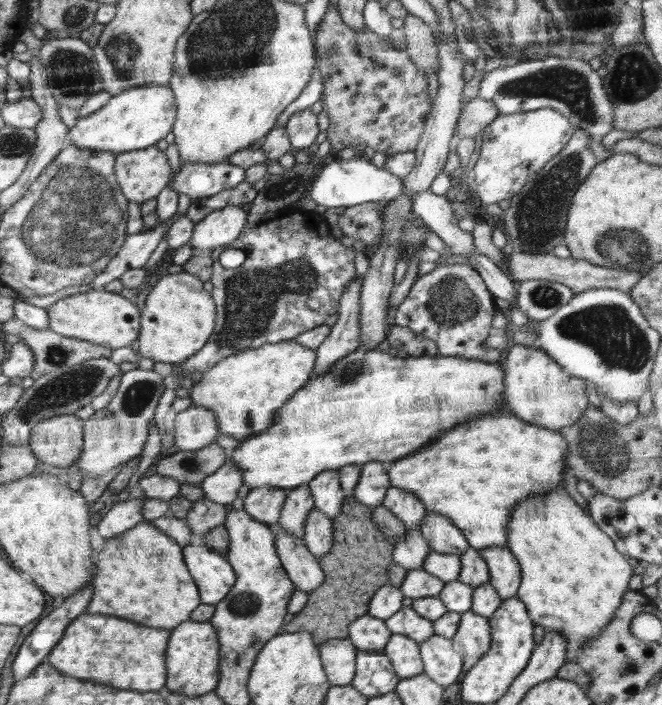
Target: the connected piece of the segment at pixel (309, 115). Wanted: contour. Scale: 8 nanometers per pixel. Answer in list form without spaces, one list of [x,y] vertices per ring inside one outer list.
[[[310,107],[290,116],[285,129],[294,151],[306,151],[317,140],[320,132],[317,115]]]

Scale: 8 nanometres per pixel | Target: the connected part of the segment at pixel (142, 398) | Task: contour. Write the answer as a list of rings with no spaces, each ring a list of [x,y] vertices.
[[[132,369],[123,372],[114,398],[106,405],[106,408],[95,410],[95,414],[84,422],[84,447],[82,455],[76,460],[76,465],[81,469],[82,481],[84,477],[100,477],[106,471],[118,467],[120,463],[126,463],[130,458],[140,455],[146,438],[150,434],[150,422],[156,416],[157,405],[165,392],[165,378],[156,373],[154,369]]]

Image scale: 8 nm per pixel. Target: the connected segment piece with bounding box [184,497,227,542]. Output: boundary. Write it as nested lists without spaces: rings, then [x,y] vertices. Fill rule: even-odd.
[[[204,497],[192,503],[192,508],[190,508],[184,519],[192,529],[194,541],[200,542],[203,536],[212,528],[224,525],[226,517],[225,504],[212,502]]]

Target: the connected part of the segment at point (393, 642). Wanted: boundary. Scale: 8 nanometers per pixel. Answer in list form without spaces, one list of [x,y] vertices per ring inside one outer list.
[[[392,634],[382,653],[392,661],[400,680],[412,679],[425,672],[419,643],[408,636]]]

